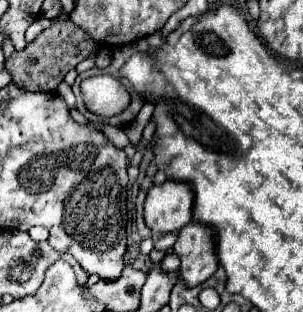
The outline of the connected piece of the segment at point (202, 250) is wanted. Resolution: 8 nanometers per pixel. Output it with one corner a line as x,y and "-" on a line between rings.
190,222
180,230
174,252
180,256
180,276
188,286
196,286
210,278
218,268
216,232
206,224

